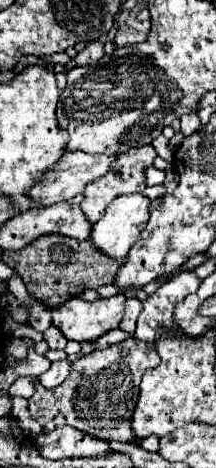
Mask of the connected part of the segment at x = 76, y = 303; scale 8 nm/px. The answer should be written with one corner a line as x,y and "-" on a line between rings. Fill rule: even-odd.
123,294
93,302
75,296
53,310
53,324
59,326
69,340
91,342
103,336
107,330
119,328
125,300
127,298

